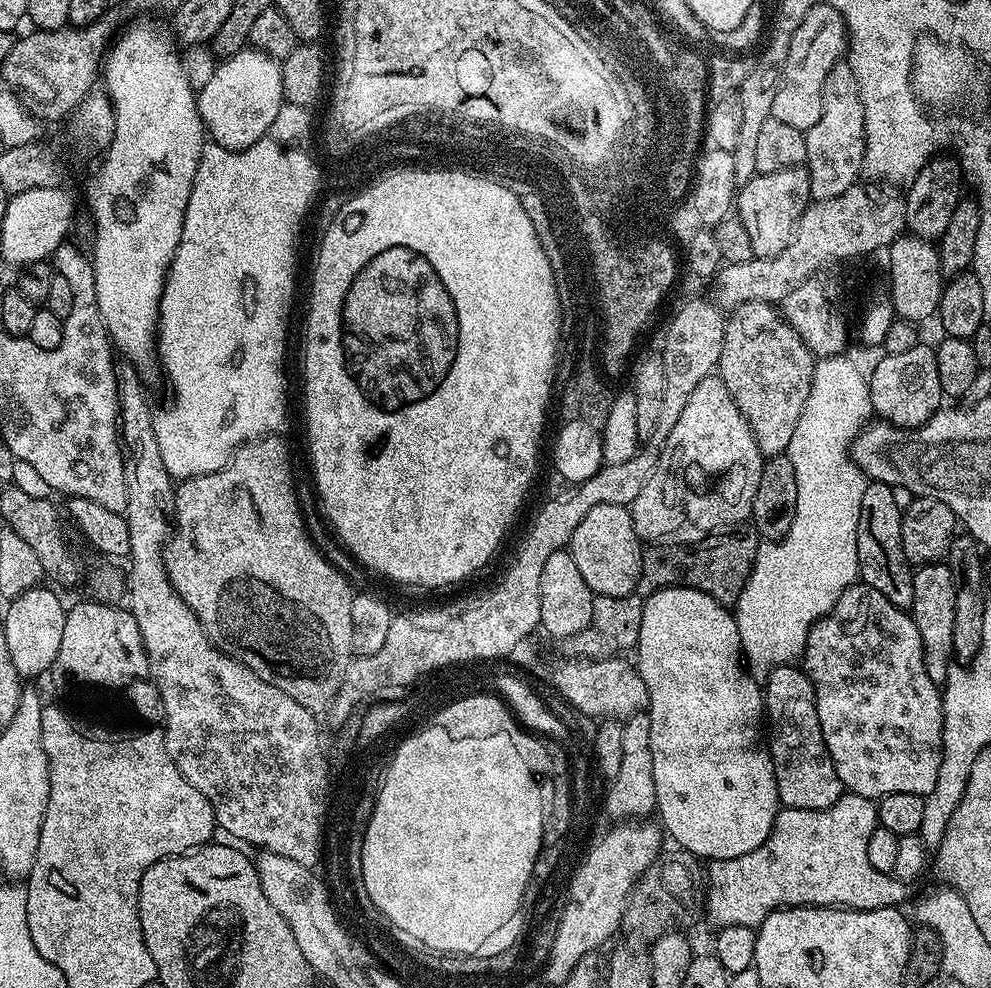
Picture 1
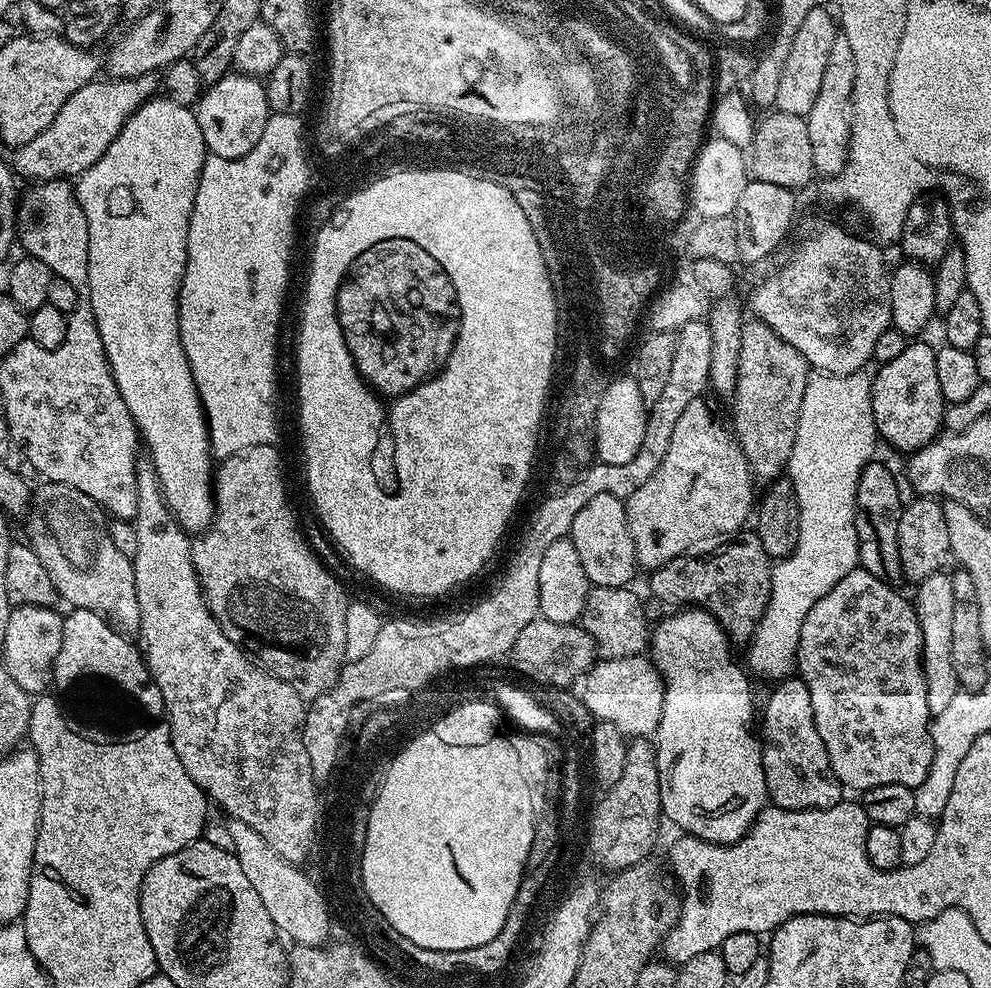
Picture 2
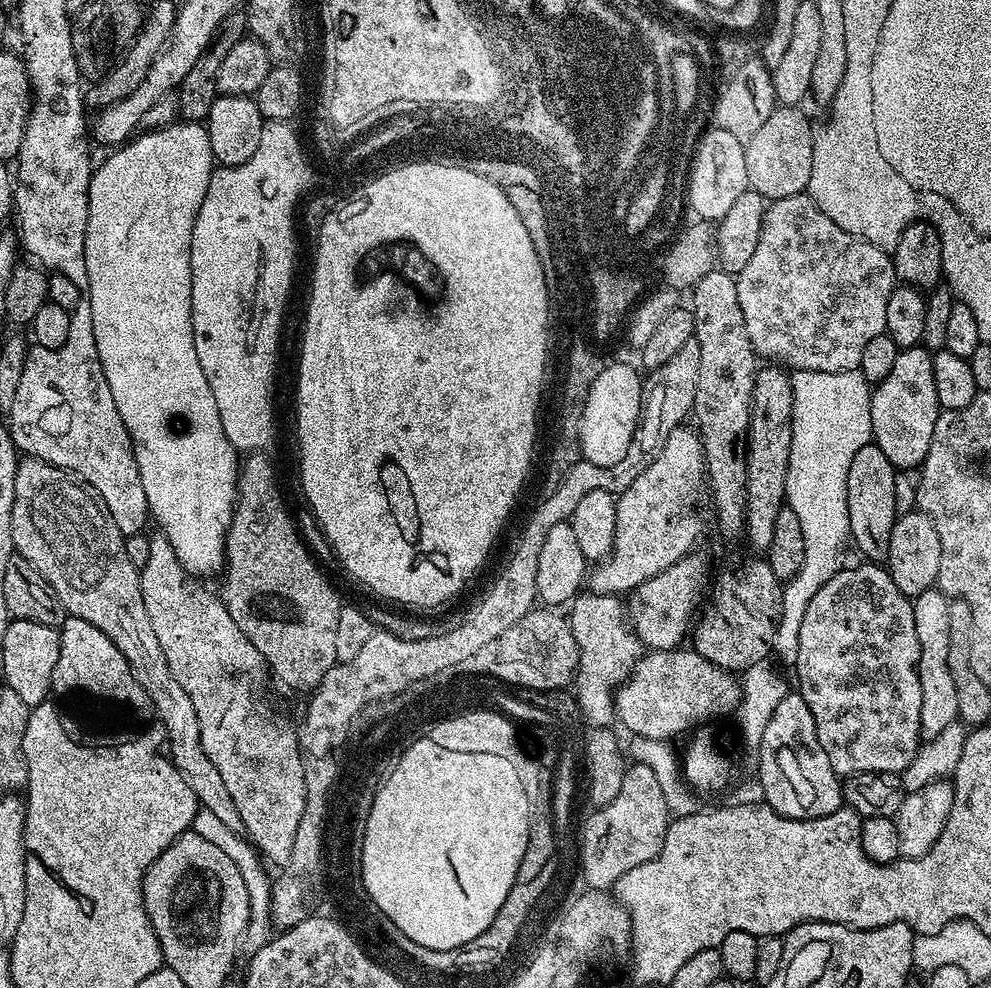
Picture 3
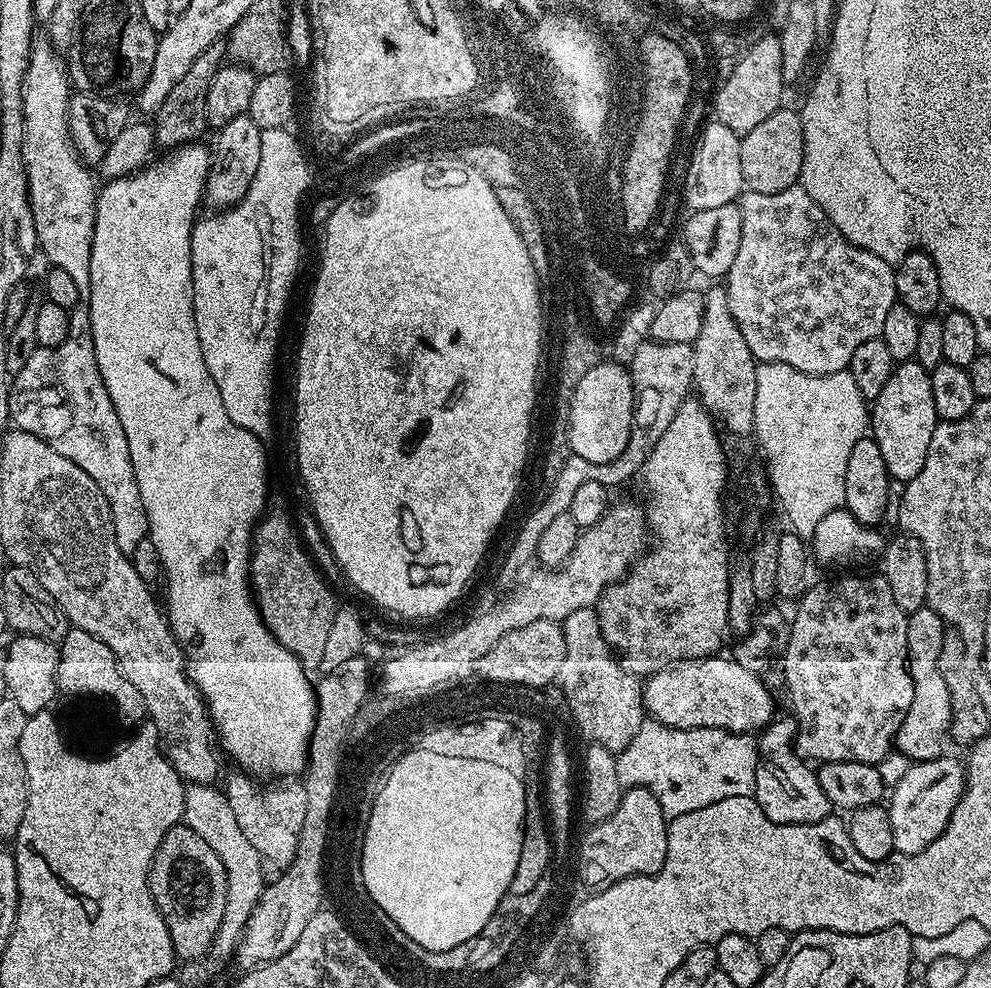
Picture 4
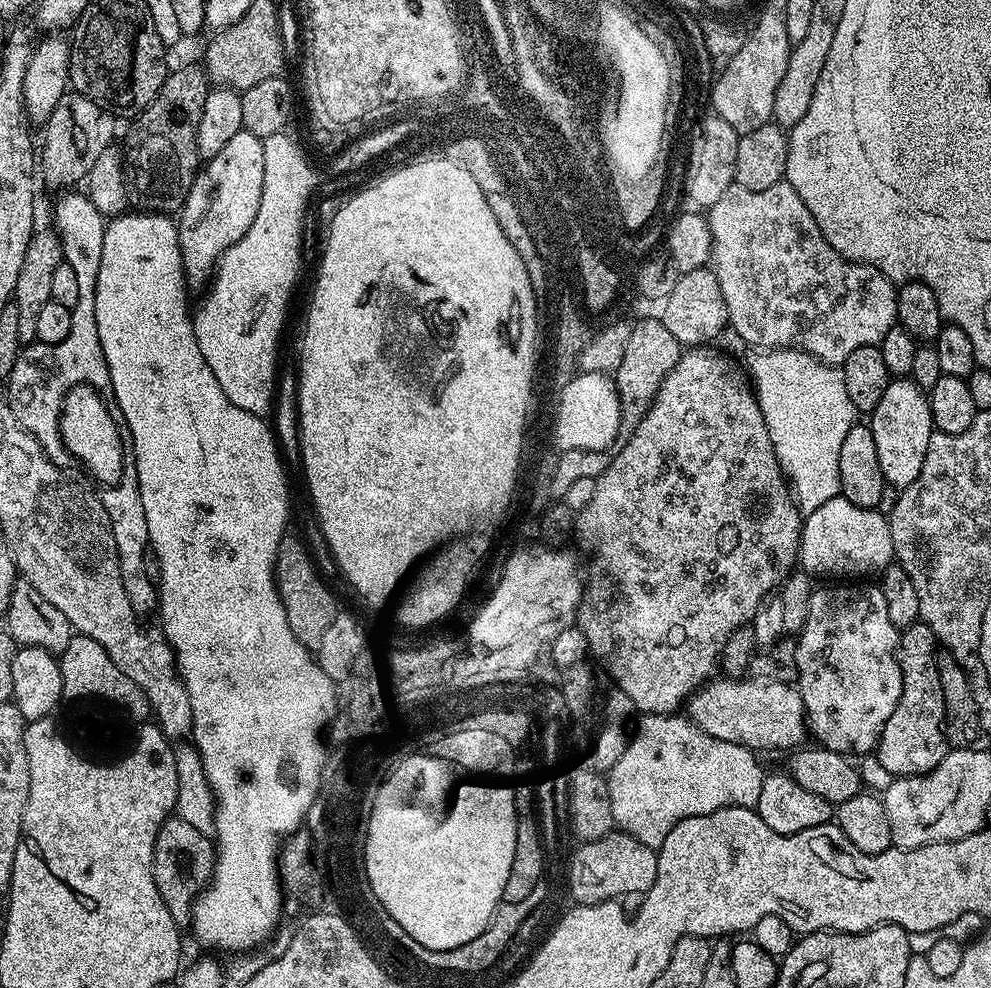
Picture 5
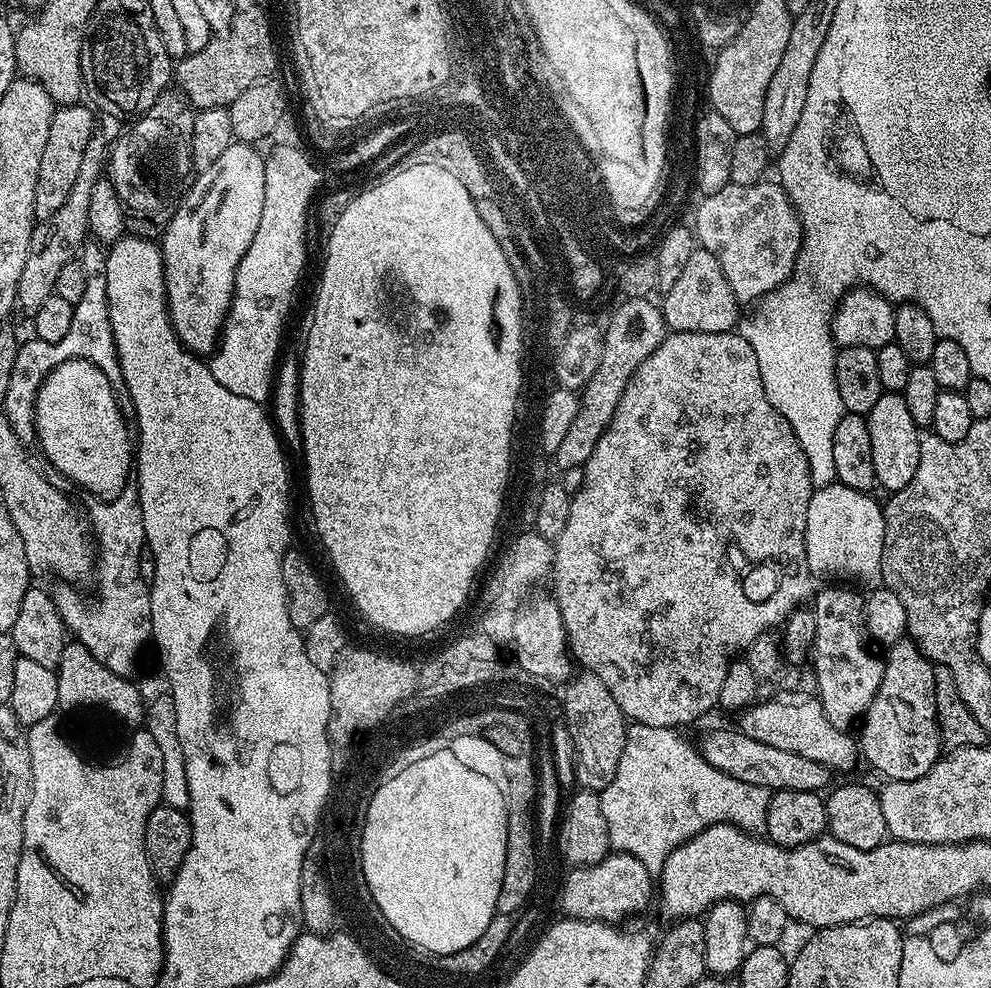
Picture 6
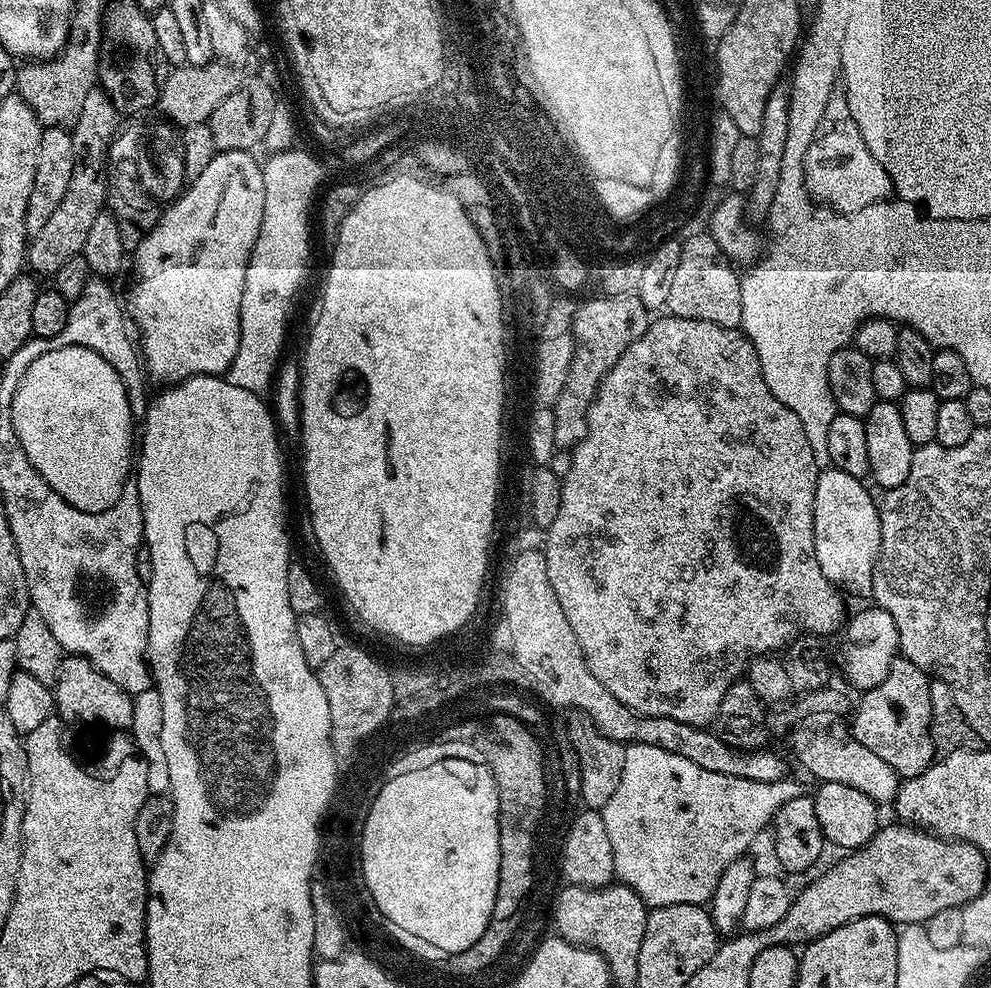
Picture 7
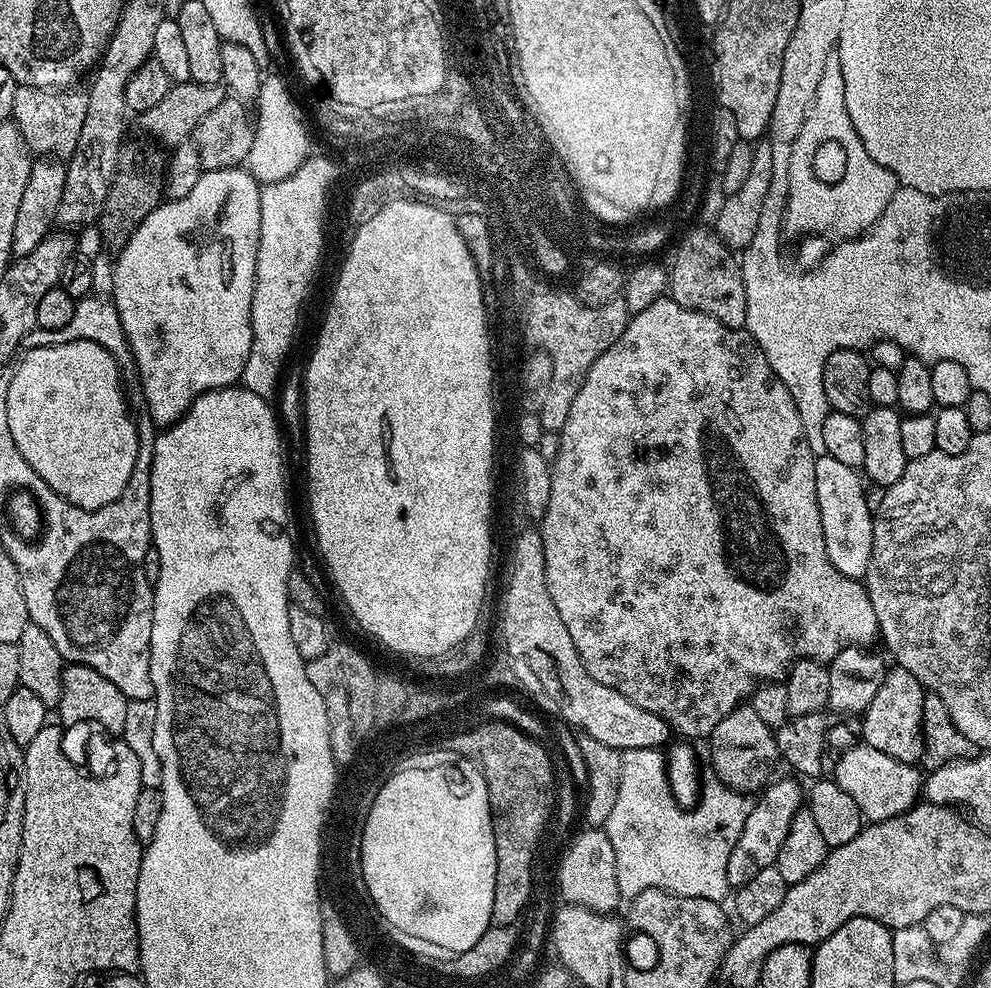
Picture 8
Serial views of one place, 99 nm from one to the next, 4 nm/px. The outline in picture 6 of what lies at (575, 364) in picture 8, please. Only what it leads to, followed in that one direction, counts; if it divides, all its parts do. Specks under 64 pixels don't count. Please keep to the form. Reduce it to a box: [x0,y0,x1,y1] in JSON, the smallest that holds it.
[554,296,666,470]

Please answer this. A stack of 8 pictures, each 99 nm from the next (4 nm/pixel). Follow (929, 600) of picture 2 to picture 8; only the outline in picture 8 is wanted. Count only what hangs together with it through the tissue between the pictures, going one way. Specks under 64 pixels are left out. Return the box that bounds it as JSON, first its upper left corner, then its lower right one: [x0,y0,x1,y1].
[862,666,926,764]

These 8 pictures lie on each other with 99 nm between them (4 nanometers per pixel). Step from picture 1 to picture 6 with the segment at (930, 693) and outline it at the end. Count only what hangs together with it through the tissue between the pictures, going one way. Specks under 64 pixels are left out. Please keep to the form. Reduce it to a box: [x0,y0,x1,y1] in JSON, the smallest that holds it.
[810,586,884,730]

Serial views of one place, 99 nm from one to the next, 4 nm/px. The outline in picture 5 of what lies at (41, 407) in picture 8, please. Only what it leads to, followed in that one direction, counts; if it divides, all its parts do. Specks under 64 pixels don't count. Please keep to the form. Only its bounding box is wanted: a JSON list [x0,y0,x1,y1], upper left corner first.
[59,385,126,486]

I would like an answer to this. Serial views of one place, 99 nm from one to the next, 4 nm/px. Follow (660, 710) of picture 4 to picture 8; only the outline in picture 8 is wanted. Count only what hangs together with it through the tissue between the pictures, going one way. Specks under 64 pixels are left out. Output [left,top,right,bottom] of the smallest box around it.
[834,742,922,822]

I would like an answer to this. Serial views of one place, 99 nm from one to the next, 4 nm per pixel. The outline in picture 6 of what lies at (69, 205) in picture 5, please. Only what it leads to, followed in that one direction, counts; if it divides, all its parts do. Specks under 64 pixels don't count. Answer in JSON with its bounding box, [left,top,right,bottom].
[2,242,135,441]

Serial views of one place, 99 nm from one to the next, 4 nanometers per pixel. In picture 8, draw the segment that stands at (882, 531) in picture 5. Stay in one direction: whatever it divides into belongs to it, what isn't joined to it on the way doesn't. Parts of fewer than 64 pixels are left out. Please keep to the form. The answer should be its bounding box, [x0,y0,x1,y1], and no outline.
[814,454,874,580]

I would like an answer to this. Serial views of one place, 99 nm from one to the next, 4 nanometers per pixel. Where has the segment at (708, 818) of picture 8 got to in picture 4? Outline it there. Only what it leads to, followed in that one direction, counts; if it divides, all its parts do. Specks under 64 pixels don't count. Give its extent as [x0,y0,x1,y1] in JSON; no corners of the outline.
[616,719,759,818]

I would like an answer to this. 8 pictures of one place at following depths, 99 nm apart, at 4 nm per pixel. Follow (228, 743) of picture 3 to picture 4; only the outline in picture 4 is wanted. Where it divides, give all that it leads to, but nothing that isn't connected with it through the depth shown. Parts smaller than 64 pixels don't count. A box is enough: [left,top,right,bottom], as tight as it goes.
[226,770,306,870]

